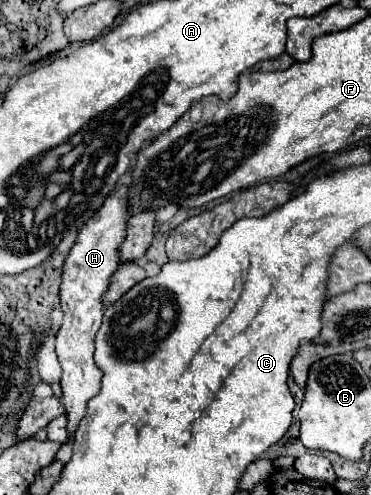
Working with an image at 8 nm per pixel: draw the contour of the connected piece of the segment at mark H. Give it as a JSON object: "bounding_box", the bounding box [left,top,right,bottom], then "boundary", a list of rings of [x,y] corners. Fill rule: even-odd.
{"bounding_box":[56,184,130,436],"boundary":[[[118,184],[118,188],[108,196],[98,212],[80,228],[80,234],[64,262],[62,284],[60,284],[60,304],[64,312],[64,322],[56,334],[56,354],[62,366],[62,404],[68,410],[68,434],[72,436],[78,428],[86,402],[100,392],[102,372],[94,364],[94,338],[102,324],[104,304],[102,296],[110,286],[110,276],[120,266],[118,246],[126,238],[126,220],[130,220],[130,200],[126,184]]]}

